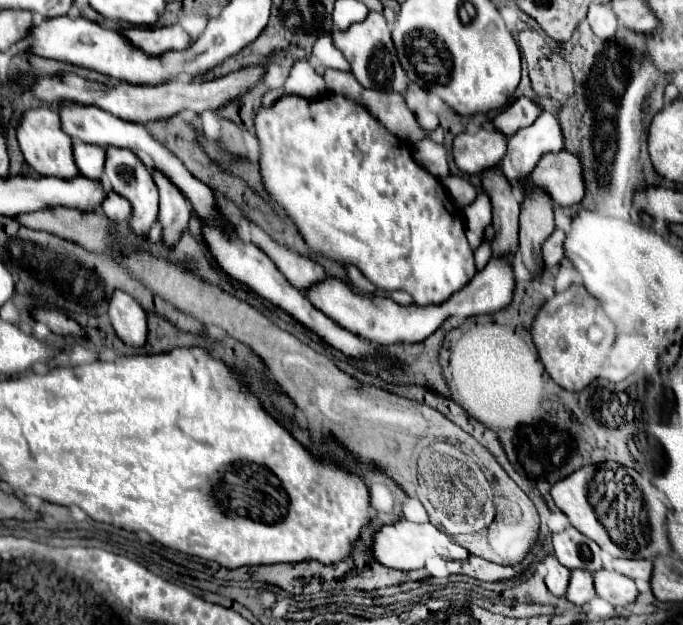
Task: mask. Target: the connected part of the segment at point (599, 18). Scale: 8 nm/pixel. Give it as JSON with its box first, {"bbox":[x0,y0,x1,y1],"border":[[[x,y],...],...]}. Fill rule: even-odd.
{"bbox":[588,4,618,40],"border":[[[592,4],[588,10],[588,22],[600,40],[610,40],[614,36],[618,22],[610,4]]]}

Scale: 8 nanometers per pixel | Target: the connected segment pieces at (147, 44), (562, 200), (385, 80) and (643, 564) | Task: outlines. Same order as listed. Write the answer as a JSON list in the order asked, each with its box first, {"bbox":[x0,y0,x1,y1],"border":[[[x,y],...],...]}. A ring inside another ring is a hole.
[{"bbox":[122,28,190,56],"border":[[[124,28],[122,34],[126,40],[132,40],[134,48],[142,48],[150,52],[150,56],[160,56],[170,50],[186,50],[190,44],[190,36],[180,28]]]},{"bbox":[530,150,584,206],"border":[[[560,150],[546,154],[530,174],[530,190],[544,188],[560,206],[572,206],[584,198],[584,176],[578,156]]]},{"bbox":[330,12,408,94],"border":[[[370,12],[364,22],[356,22],[348,30],[344,30],[344,32],[332,30],[330,34],[332,34],[334,46],[350,62],[354,78],[364,88],[370,88],[370,90],[376,90],[376,92],[406,94],[408,78],[406,78],[406,74],[404,74],[404,70],[402,70],[402,66],[398,62],[398,56],[396,56],[396,50],[394,50],[394,44],[392,44],[392,36],[390,36],[388,24],[382,18],[382,14]]]},{"bbox":[612,558,652,582],"border":[[[616,558],[612,562],[612,568],[620,574],[626,574],[632,580],[644,580],[648,582],[652,576],[652,562],[650,560],[624,560]]]}]

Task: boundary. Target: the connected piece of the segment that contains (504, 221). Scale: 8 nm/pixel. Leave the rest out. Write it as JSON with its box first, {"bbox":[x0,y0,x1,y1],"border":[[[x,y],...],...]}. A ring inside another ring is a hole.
{"bbox":[482,166,520,256],"border":[[[500,166],[488,168],[482,174],[482,188],[492,200],[492,226],[496,230],[494,238],[490,240],[492,256],[506,256],[506,252],[516,256],[520,204],[514,198],[506,176],[502,176]]]}

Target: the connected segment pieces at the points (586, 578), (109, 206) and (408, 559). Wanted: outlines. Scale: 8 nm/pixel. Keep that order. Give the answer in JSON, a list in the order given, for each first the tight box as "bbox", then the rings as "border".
[{"bbox":[566,570,596,604],"border":[[[572,570],[566,598],[568,598],[572,604],[586,604],[586,602],[590,602],[594,596],[596,596],[596,592],[594,592],[592,574],[586,572],[586,570]]]},{"bbox":[100,188,132,222],"border":[[[106,188],[106,200],[100,204],[100,208],[110,220],[116,220],[116,222],[126,222],[130,218],[130,210],[132,210],[128,200],[118,196],[110,188]]]},{"bbox":[370,520,468,570],"border":[[[396,520],[394,524],[382,526],[370,546],[370,554],[376,562],[380,562],[386,568],[396,568],[396,570],[416,570],[422,568],[430,558],[444,558],[444,560],[464,560],[468,558],[468,550],[458,546],[456,542],[450,540],[444,532],[434,528],[430,522],[426,524],[416,524],[408,520]]]}]

